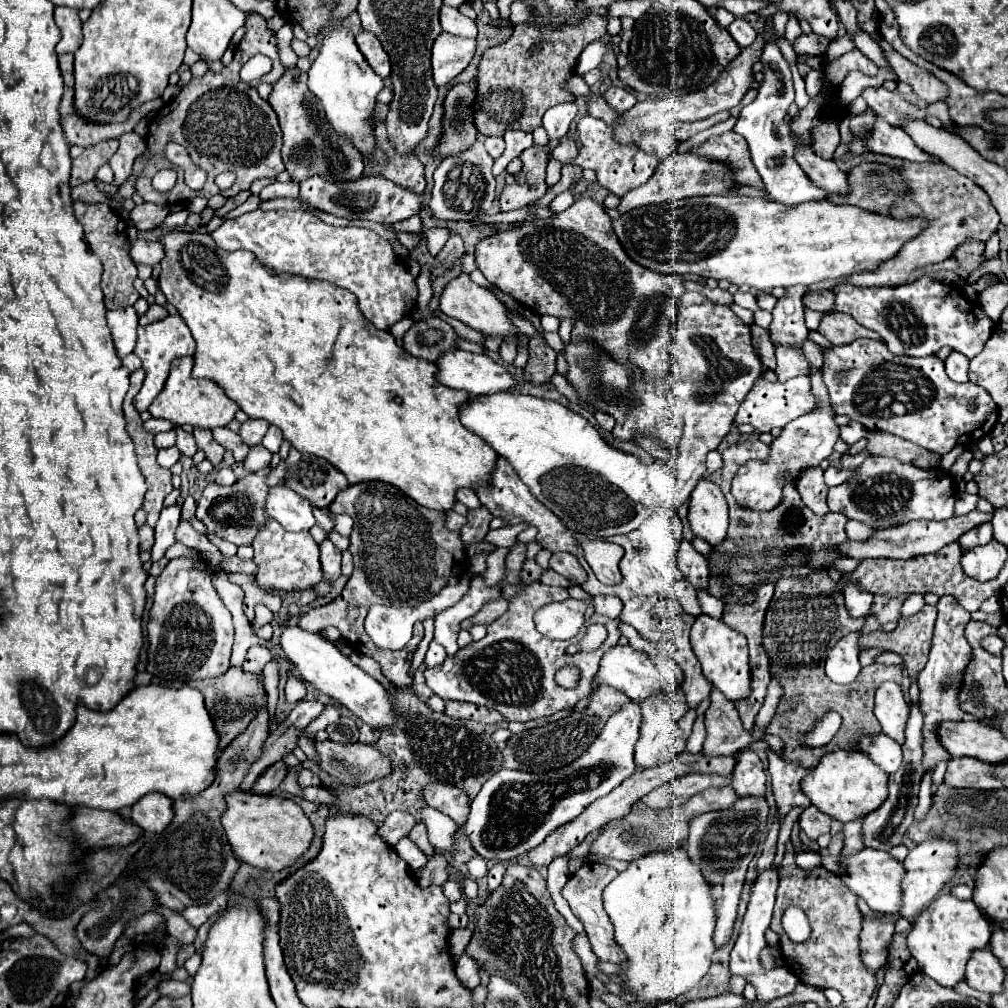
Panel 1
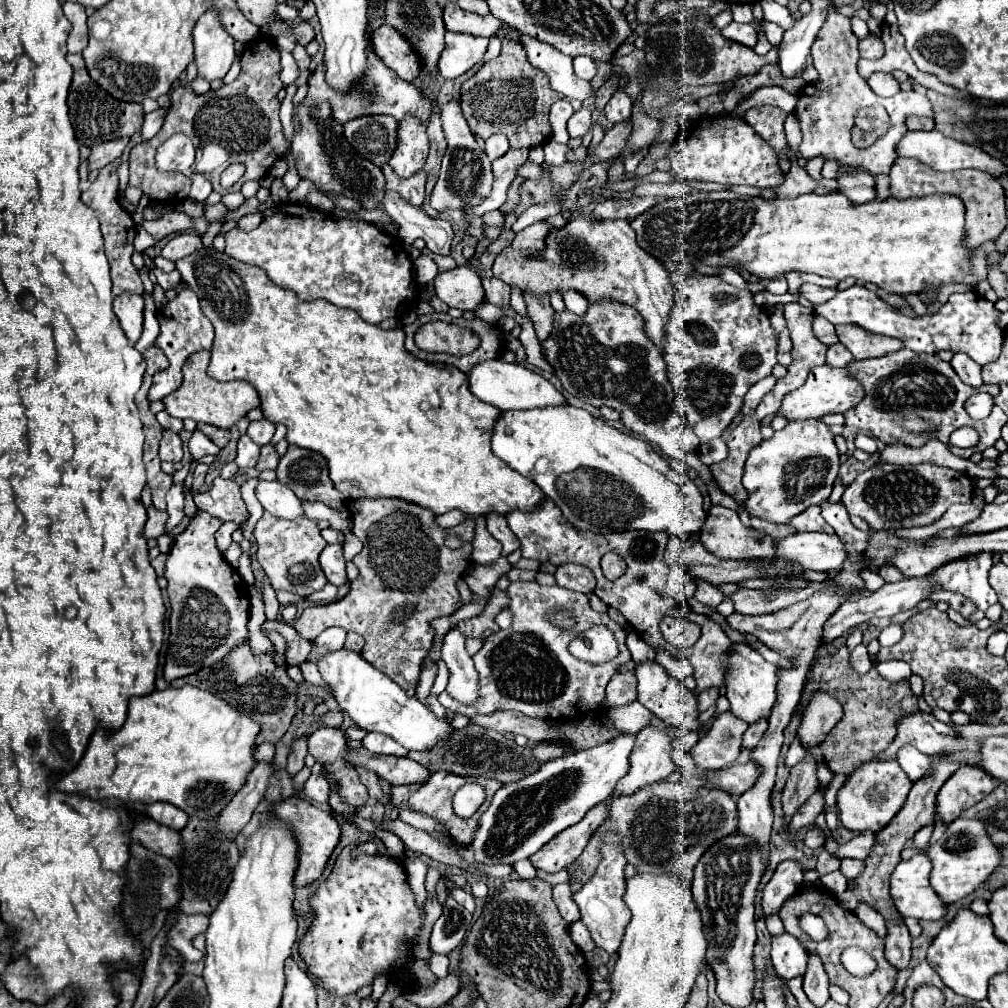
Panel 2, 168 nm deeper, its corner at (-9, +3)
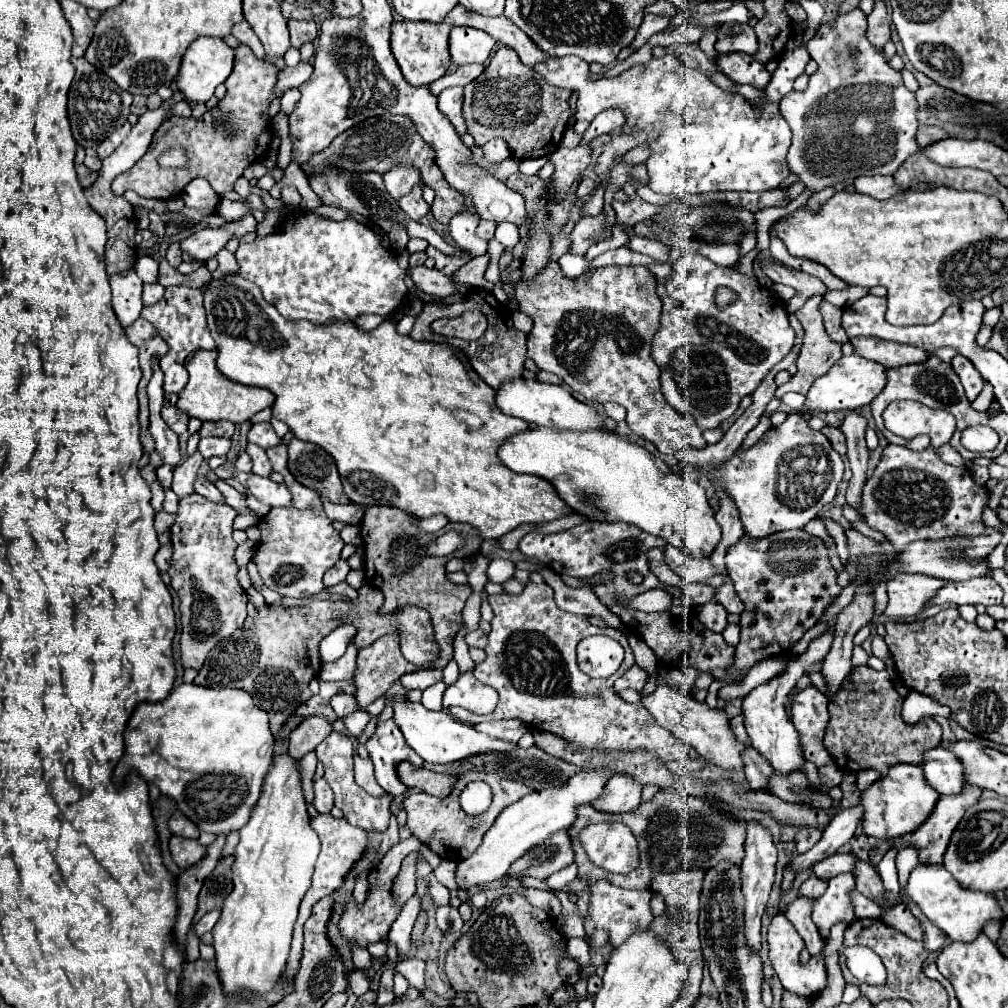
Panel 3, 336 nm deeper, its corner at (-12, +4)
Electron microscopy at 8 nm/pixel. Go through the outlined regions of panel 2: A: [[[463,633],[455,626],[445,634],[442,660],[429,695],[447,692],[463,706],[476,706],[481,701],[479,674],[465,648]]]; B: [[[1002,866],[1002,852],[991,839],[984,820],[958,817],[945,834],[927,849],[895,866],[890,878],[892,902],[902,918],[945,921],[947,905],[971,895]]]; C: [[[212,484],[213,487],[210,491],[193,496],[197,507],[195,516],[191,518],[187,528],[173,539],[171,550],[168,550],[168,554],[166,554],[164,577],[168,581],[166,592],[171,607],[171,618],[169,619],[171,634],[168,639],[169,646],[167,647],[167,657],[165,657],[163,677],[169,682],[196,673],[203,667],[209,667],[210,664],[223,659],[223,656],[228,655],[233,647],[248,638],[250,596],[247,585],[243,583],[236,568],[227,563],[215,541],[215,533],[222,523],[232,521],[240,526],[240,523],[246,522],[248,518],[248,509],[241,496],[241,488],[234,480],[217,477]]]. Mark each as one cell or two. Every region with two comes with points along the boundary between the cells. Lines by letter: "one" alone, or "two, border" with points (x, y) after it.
A: two, border (442, 660), (447, 670), (445, 691)
B: two, border (926, 849), (925, 854), (931, 862), (930, 886), (948, 903)
C: two, border (197, 510), (205, 510), (223, 522)

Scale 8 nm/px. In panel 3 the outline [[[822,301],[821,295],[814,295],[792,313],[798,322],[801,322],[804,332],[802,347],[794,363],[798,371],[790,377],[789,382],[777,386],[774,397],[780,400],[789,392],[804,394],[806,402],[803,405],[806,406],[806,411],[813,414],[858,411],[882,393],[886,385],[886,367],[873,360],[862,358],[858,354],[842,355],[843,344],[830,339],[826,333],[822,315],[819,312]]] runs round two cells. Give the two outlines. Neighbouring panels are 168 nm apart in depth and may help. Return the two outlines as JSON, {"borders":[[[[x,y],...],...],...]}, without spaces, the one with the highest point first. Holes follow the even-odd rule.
{"borders":[[[[814,295],[808,298],[801,308],[792,313],[798,322],[801,322],[804,332],[803,342],[801,350],[799,350],[799,354],[794,363],[795,366],[797,366],[798,371],[790,377],[789,382],[777,386],[774,397],[776,396],[778,400],[789,392],[806,395],[814,380],[820,377],[820,375],[826,374],[826,372],[830,371],[830,367],[842,356],[841,349],[843,344],[839,344],[838,342],[835,342],[834,339],[830,339],[828,333],[826,333],[822,315],[819,312],[819,306],[822,301],[823,298],[821,295]]],[[[858,354],[842,355],[840,359],[830,367],[830,371],[820,375],[812,383],[806,393],[804,406],[806,411],[813,414],[819,412],[852,412],[870,404],[878,394],[882,393],[886,385],[886,367],[873,360],[862,358]]]]}

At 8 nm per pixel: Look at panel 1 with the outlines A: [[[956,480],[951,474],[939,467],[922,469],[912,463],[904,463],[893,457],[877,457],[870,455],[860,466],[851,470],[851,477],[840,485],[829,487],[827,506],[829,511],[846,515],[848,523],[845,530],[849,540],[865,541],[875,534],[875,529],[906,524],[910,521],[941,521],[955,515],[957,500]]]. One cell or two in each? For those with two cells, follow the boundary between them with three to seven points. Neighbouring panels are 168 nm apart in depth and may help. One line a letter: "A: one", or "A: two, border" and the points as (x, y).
A: two, border (848, 519), (866, 523), (874, 529)

